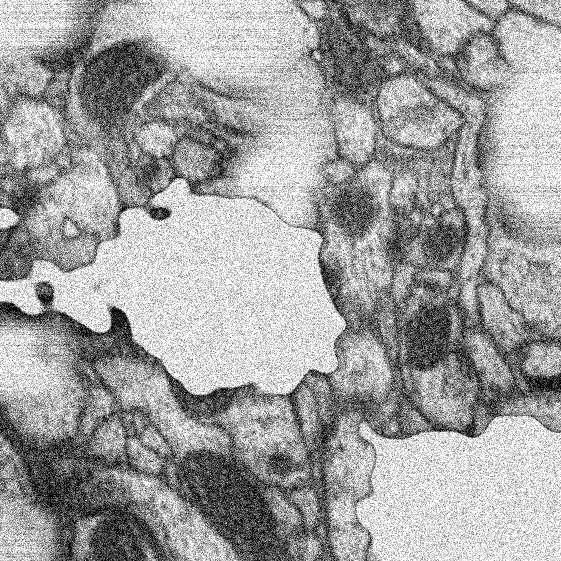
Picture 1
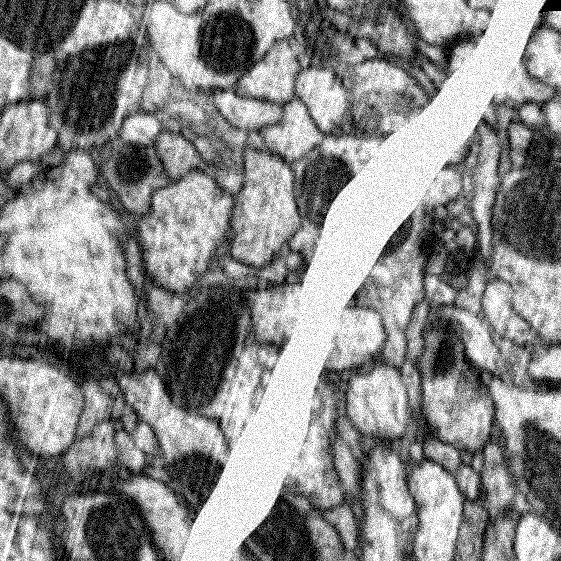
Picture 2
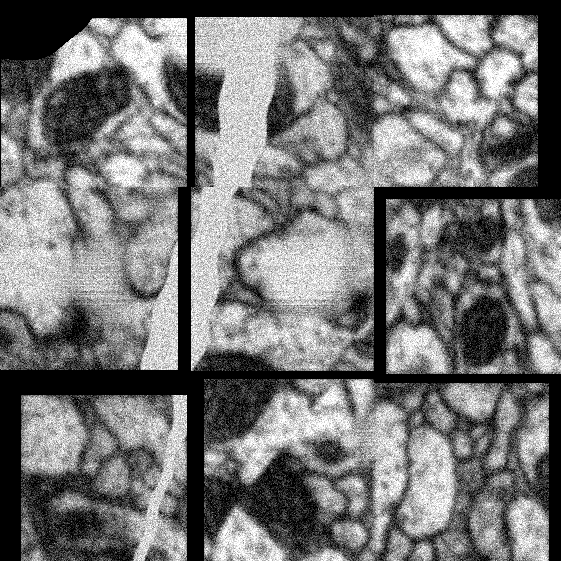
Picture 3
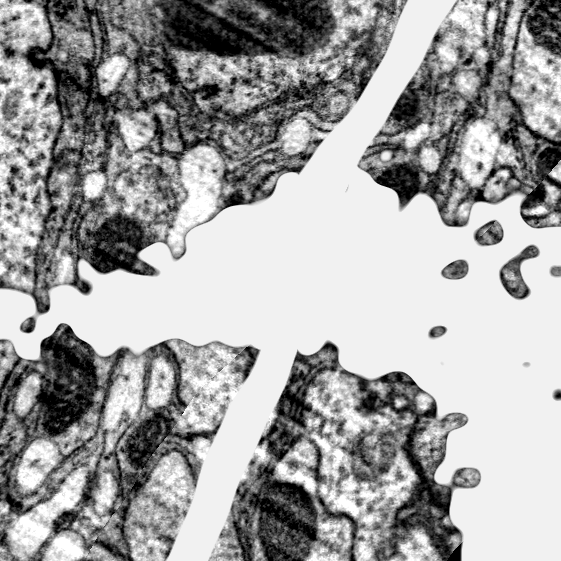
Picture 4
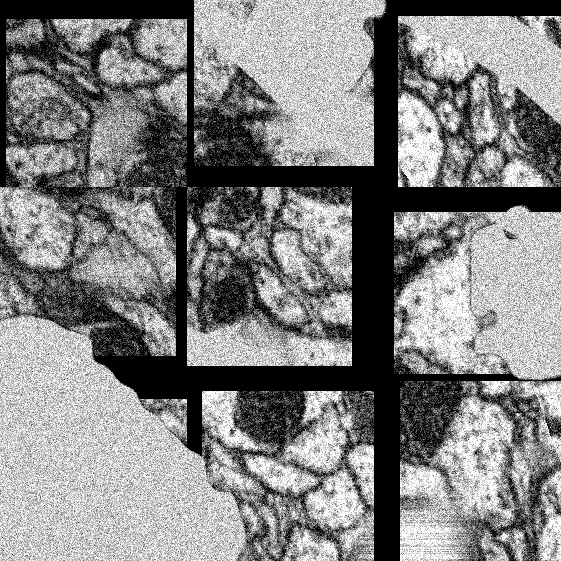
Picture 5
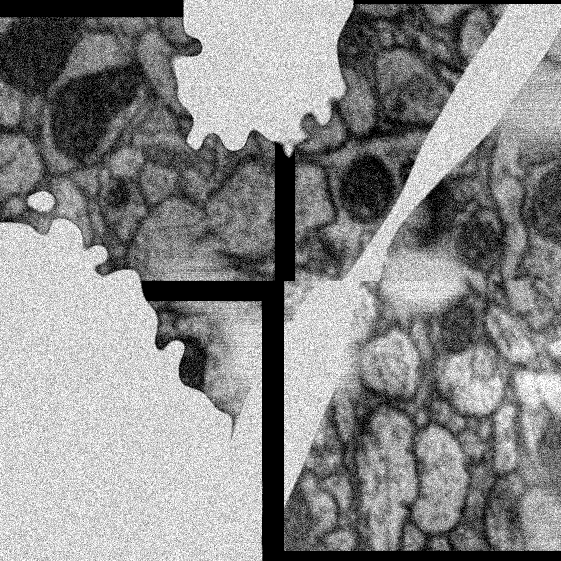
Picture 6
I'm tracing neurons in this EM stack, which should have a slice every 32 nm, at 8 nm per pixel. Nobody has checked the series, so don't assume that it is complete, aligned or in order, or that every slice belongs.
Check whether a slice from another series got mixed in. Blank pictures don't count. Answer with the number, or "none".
4

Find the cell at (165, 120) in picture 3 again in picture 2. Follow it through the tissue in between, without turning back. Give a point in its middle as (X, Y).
(245, 115)

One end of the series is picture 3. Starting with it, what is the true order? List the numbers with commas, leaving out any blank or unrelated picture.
3, 1, 6, 5, 2

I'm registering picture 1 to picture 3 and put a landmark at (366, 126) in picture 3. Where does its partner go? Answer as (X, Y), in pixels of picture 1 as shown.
(345, 83)

